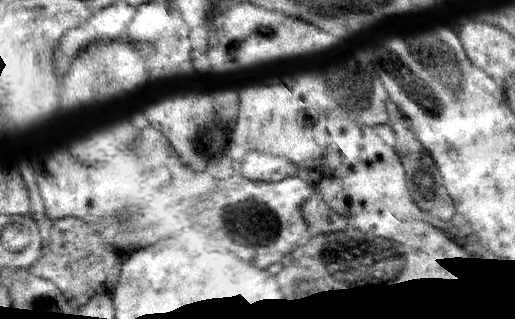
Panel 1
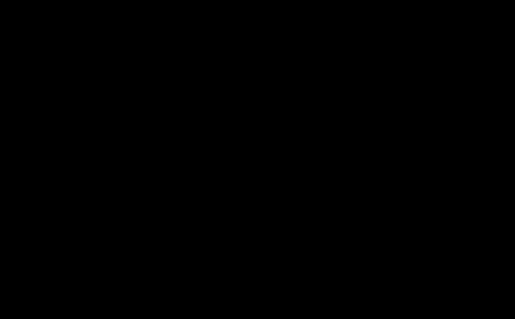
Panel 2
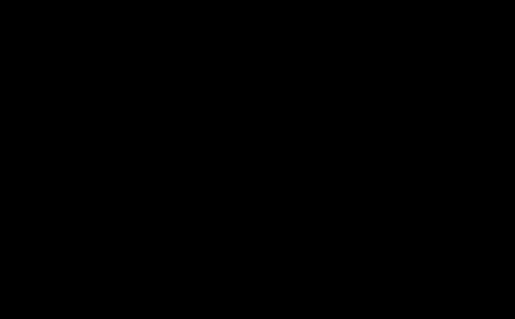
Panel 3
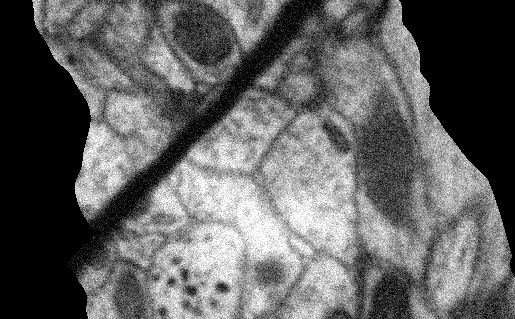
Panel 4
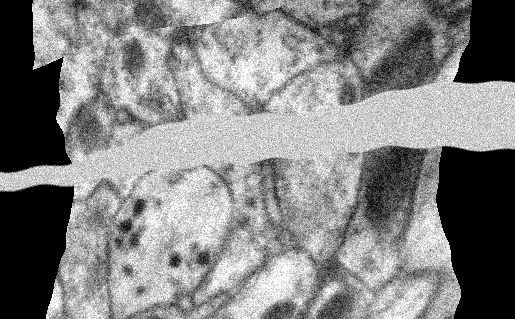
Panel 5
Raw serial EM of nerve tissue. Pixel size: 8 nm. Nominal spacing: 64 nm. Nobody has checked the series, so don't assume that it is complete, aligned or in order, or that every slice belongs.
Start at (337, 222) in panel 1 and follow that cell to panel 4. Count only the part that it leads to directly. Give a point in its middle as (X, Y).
(136, 250)

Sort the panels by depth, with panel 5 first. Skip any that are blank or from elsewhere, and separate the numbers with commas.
5, 4, 1

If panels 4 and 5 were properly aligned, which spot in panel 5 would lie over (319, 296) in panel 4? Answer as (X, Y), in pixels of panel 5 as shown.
(273, 283)

